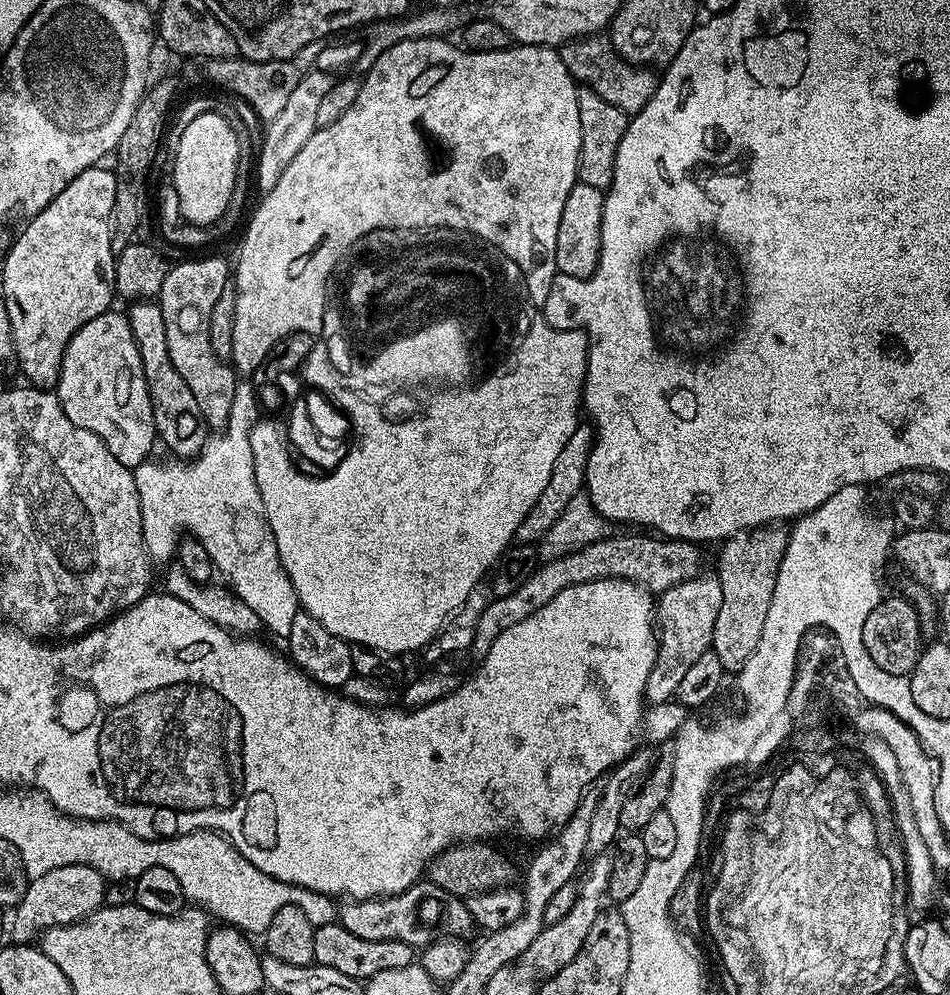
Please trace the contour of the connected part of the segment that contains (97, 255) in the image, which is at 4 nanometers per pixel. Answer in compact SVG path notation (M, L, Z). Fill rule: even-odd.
M97 166L82 170L82 174L78 174L78 178L74 178L74 182L70 182L66 186L66 190L62 190L62 194L55 196L43 210L25 223L28 225L21 230L20 236L18 232L18 235L13 239L12 247L8 250L8 255L3 257L2 260L2 264L4 264L4 296L2 296L2 303L6 306L10 318L12 337L16 347L16 362L22 376L28 379L25 381L37 388L48 390L55 385L60 378L60 367L64 361L70 338L74 338L74 334L82 326L86 326L86 322L98 318L102 313L109 311L113 307L112 296L114 297L116 287L117 253L112 250L112 211L114 210L114 194L116 193L116 174L111 167L104 167Z

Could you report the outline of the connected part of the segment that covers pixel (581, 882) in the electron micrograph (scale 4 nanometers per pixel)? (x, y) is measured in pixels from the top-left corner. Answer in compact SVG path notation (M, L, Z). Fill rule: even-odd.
M611 855L593 856L583 865L578 876L578 887L574 906L570 906L570 914L553 924L545 924L544 928L530 942L530 950L526 950L522 957L522 964L528 972L540 978L553 976L566 962L574 962L574 954L582 950L582 942L586 942L586 934L590 934L590 926L594 926L594 918L605 907L608 887L610 886L610 866L612 865Z

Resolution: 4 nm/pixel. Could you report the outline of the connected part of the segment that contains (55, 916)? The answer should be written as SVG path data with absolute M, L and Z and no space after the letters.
M85 864L58 866L29 883L20 904L15 905L11 939L17 944L32 944L48 928L73 924L90 915L105 903L106 877Z

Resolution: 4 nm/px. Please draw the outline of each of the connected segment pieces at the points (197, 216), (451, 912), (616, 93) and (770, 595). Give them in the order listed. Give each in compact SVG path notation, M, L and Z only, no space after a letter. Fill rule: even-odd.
M213 110L204 111L178 136L176 141L176 157L172 160L172 176L170 182L174 190L178 190L178 206L180 214L189 225L198 228L219 225L223 215L230 205L231 195L234 194L235 175L239 166L239 139L232 129L233 121L219 116Z
M427 878L393 896L375 896L365 900L345 899L338 908L338 923L350 930L350 934L358 934L358 938L401 940L416 950L432 943L432 928L437 928L440 931L437 933L448 938L467 937L467 932L474 928L467 903L461 897L452 896L446 890L434 886Z
M603 35L569 40L568 43L559 45L558 51L566 70L577 85L598 94L598 98L606 98L606 102L610 102L610 106L618 106L618 110L635 114L642 111L654 98L658 83L657 73L655 76L651 67L632 64L629 60L622 59L614 50L611 39Z
M765 526L740 532L723 541L718 569L722 582L722 606L714 622L711 651L718 654L718 662L722 662L725 673L739 673L746 662L756 656L758 638L762 638L762 626L766 626L766 614L770 614L770 602L774 598L789 537L787 527Z

